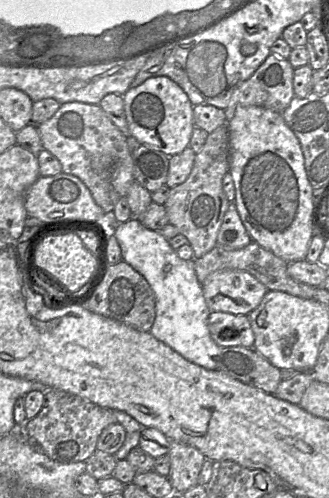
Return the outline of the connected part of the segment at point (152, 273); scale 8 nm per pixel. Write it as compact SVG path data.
M132 217L125 223L118 223L114 237L120 245L122 260L138 271L154 292L156 318L150 333L188 361L208 370L217 370L221 347L214 342L209 331L208 318L211 311L204 298L202 285L197 279L194 260L181 259L160 231L146 228L136 217Z

